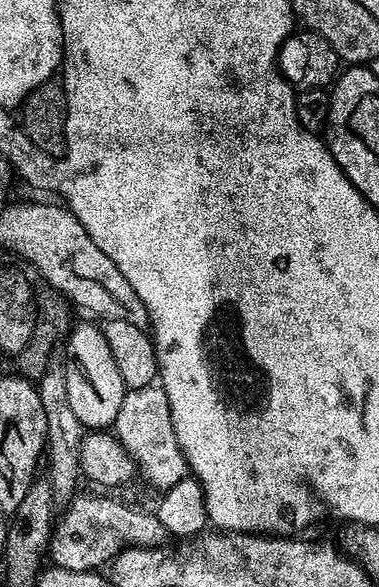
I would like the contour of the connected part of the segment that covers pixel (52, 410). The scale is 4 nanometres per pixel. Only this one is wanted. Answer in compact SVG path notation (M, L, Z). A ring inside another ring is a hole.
M59 364L48 365L48 368L38 379L37 387L41 404L45 409L47 447L45 456L51 470L47 473L54 488L54 498L57 502L66 502L76 493L77 480L81 478L79 460L80 446L85 435L83 424L70 409L68 387L65 385L66 367Z

